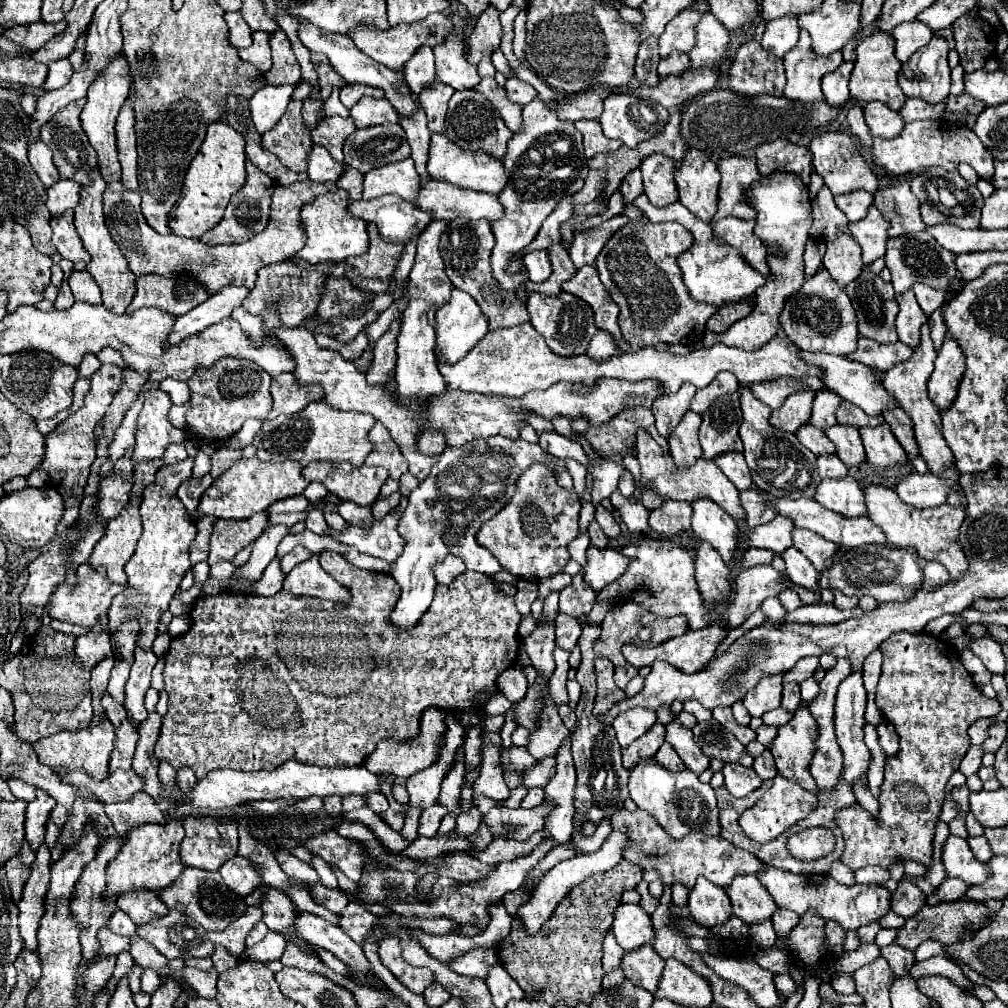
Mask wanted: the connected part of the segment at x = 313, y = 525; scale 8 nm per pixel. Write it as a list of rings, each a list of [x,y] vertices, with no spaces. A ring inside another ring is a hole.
[[[320,508],[312,510],[306,518],[306,528],[318,536],[328,536],[328,524],[324,522],[324,514]]]

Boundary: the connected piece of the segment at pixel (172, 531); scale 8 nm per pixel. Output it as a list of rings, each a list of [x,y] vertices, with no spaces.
[[[186,458],[184,462],[164,466],[156,472],[154,482],[144,490],[142,504],[140,504],[140,516],[142,516],[142,536],[136,544],[136,552],[126,564],[128,574],[128,588],[112,600],[112,606],[108,610],[108,632],[114,634],[124,620],[136,618],[140,624],[140,634],[136,640],[136,646],[150,650],[152,642],[158,636],[158,620],[162,612],[168,610],[170,598],[178,592],[178,586],[182,582],[184,572],[190,568],[188,558],[188,546],[196,536],[196,526],[192,518],[186,514],[186,508],[176,496],[178,486],[190,478],[194,466],[194,458]]]

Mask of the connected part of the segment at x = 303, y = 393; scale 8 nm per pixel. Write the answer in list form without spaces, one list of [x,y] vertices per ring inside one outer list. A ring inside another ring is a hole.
[[[278,374],[272,378],[272,398],[274,406],[270,418],[280,414],[294,414],[306,408],[310,402],[318,402],[322,398],[320,386],[298,386],[292,374]]]

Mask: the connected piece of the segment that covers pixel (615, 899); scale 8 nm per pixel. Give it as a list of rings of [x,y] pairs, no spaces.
[[[622,860],[622,864],[604,874],[590,876],[586,882],[570,888],[570,892],[558,902],[550,920],[542,924],[538,934],[528,934],[522,928],[518,908],[526,904],[540,880],[534,880],[532,886],[522,886],[502,898],[506,912],[512,916],[512,928],[510,934],[494,946],[494,950],[500,964],[518,982],[528,1000],[542,1000],[550,1006],[558,1002],[570,1006],[576,1006],[578,1002],[592,1002],[594,994],[602,990],[602,942],[610,932],[614,910],[618,908],[622,894],[626,890],[632,890],[640,880],[642,868],[638,868],[636,864],[628,864],[628,860]]]

